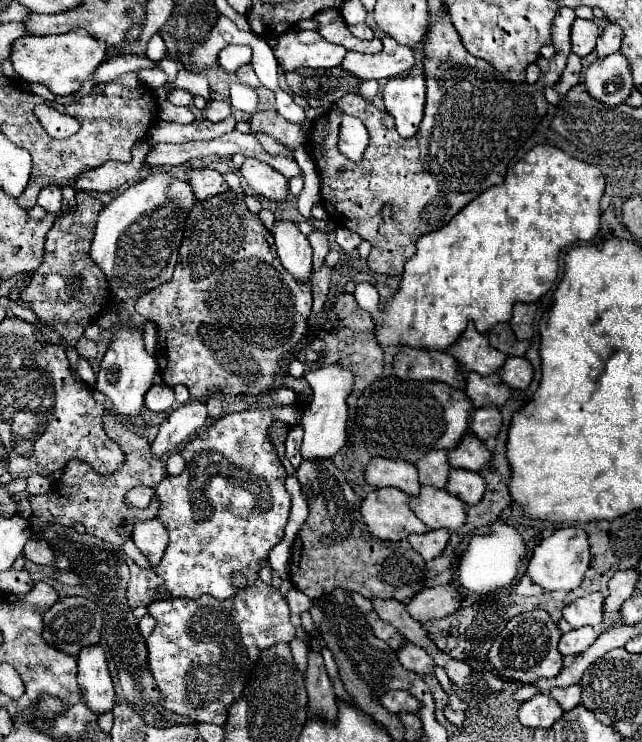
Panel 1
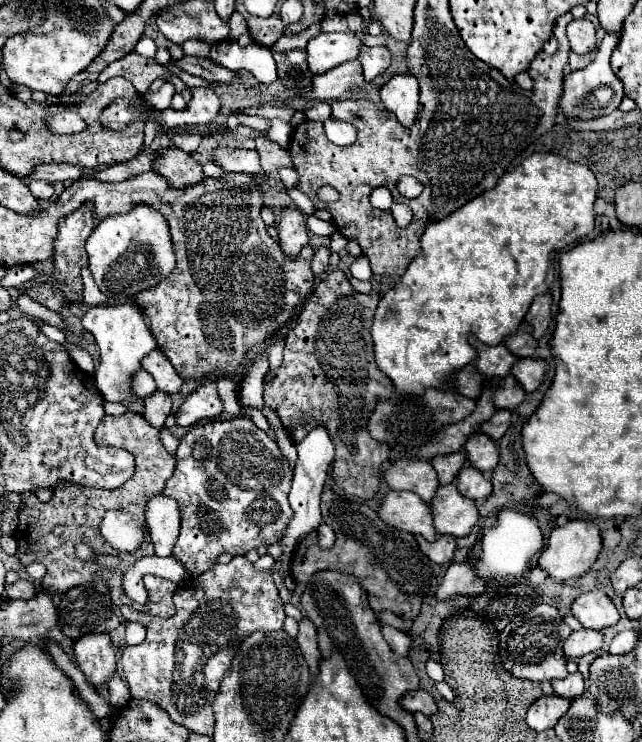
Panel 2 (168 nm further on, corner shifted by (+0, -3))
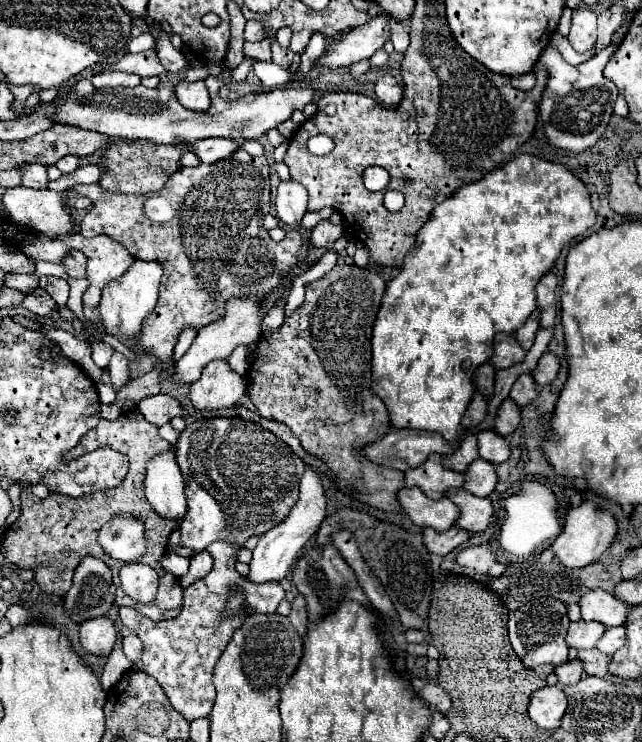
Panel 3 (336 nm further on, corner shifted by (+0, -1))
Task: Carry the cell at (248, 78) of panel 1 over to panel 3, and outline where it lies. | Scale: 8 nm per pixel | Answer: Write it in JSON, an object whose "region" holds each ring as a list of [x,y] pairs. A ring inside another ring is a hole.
{"region":[[[151,25],[149,31],[155,37],[155,51],[157,51],[157,57],[159,57],[161,65],[167,71],[173,71],[173,73],[179,73],[179,69],[185,69],[187,59],[183,57],[183,53],[179,49],[173,47],[173,43],[169,41],[169,35],[165,31],[161,31],[159,27],[155,27],[155,25]]]}

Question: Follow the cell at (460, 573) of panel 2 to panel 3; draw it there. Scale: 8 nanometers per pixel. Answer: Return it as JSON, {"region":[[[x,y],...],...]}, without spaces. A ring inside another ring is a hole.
{"region":[[[475,545],[475,547],[465,547],[459,555],[457,555],[457,563],[463,567],[471,567],[477,569],[481,573],[491,573],[493,577],[499,577],[505,573],[507,563],[501,563],[495,555],[495,551],[491,549],[491,545]]]}

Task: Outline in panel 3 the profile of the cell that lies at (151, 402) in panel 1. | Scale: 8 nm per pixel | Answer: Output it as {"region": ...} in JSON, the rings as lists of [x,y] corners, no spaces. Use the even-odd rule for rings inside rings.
{"region":[[[161,393],[145,397],[139,401],[137,409],[149,423],[155,423],[157,427],[169,423],[173,417],[187,417],[187,409],[177,399]]]}

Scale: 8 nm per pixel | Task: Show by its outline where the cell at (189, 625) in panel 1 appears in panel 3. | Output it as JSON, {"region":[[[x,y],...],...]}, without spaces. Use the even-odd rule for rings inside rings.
{"region":[[[213,541],[207,547],[207,553],[213,557],[213,569],[193,585],[183,591],[183,611],[173,621],[153,621],[145,617],[141,611],[133,607],[121,607],[119,619],[121,623],[133,631],[143,641],[143,657],[135,665],[135,669],[145,671],[147,675],[155,677],[159,685],[165,689],[169,701],[175,709],[187,717],[187,721],[209,717],[215,701],[213,689],[213,667],[221,657],[223,649],[227,647],[229,639],[233,637],[235,629],[241,627],[245,615],[237,615],[235,619],[221,619],[225,609],[225,601],[229,595],[229,585],[237,583],[245,589],[247,597],[247,611],[245,613],[275,613],[277,605],[285,599],[285,591],[279,583],[265,583],[265,585],[249,585],[237,571],[237,554],[242,548],[229,541]]]}

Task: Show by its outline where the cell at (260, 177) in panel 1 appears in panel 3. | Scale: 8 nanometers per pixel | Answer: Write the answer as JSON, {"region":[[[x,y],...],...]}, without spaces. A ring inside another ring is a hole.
{"region":[[[201,139],[193,143],[193,153],[199,157],[201,163],[213,163],[213,161],[225,159],[235,149],[237,149],[237,143],[229,139]]]}

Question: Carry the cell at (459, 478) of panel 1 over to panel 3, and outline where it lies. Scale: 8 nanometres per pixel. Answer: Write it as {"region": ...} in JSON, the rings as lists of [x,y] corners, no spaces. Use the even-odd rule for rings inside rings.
{"region":[[[477,459],[473,461],[473,465],[469,465],[469,469],[465,471],[465,489],[473,491],[479,497],[489,497],[497,485],[497,473],[495,467],[489,461]]]}

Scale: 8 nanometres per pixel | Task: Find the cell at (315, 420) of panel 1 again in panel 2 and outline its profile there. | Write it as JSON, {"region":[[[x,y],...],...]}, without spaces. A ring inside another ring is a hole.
{"region":[[[317,425],[303,441],[297,443],[297,453],[299,453],[299,459],[297,459],[297,465],[295,465],[295,477],[293,477],[293,483],[291,483],[291,491],[289,491],[289,503],[291,503],[291,509],[295,511],[295,517],[289,521],[289,527],[285,531],[285,537],[281,539],[283,543],[283,557],[281,561],[277,561],[273,567],[271,567],[271,573],[275,577],[275,583],[279,587],[279,591],[285,587],[279,573],[289,573],[289,559],[291,559],[291,553],[295,549],[295,545],[307,535],[307,531],[313,531],[321,525],[321,511],[319,511],[319,499],[321,499],[321,491],[323,491],[323,485],[325,485],[325,479],[327,479],[327,471],[335,459],[335,445],[333,441],[329,439],[329,431],[325,425]]]}

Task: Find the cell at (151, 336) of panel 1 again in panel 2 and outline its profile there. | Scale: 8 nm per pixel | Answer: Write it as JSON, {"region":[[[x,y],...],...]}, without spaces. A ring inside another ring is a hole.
{"region":[[[139,369],[137,375],[135,375],[135,379],[133,379],[133,393],[137,397],[145,397],[145,395],[149,395],[153,391],[157,391],[155,379],[145,369]]]}

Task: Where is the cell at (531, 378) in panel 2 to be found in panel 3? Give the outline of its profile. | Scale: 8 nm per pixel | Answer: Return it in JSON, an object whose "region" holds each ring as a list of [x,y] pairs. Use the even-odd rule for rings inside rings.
{"region":[[[547,351],[547,353],[545,353],[541,359],[539,359],[537,369],[535,369],[531,375],[535,377],[535,381],[537,381],[539,385],[549,385],[549,383],[551,383],[551,381],[557,377],[559,369],[561,369],[559,357],[557,357],[555,353]]]}

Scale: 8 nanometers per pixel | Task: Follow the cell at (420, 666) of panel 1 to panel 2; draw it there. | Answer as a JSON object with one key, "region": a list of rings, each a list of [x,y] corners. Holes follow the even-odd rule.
{"region":[[[383,625],[383,637],[385,641],[389,643],[389,647],[393,649],[395,655],[399,657],[407,657],[409,651],[411,651],[411,637],[395,627],[389,627],[389,625]]]}

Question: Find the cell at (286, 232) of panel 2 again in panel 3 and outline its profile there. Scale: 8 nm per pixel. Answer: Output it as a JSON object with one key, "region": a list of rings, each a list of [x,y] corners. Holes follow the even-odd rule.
{"region":[[[281,181],[275,197],[275,209],[277,219],[281,219],[285,225],[299,225],[307,211],[307,189],[297,181]]]}

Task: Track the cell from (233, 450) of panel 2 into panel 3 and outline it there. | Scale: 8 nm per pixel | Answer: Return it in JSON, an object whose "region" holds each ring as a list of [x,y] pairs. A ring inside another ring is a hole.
{"region":[[[241,417],[197,419],[189,423],[177,441],[177,463],[185,477],[187,497],[187,513],[179,527],[181,545],[195,551],[205,551],[207,545],[217,539],[243,545],[249,537],[263,535],[267,529],[279,525],[299,499],[303,461],[271,431]]]}

